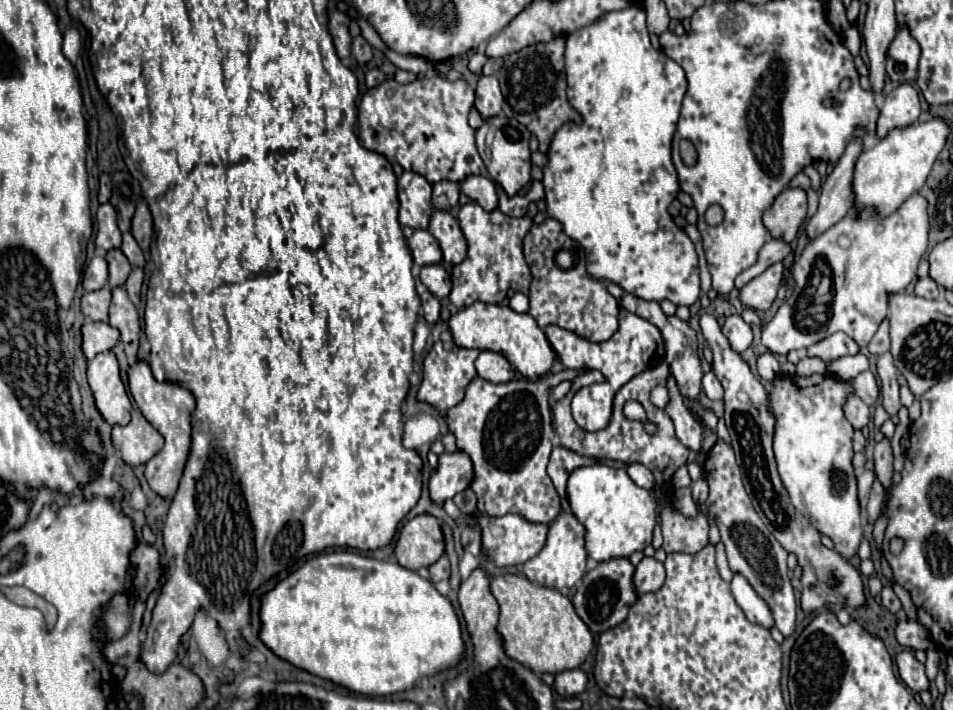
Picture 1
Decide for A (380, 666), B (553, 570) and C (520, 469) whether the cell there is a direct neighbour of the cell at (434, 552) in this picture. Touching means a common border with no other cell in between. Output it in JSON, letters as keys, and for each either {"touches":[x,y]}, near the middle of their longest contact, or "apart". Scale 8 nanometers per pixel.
{"A":{"touches":[406,568]},"B":"apart","C":"apart"}

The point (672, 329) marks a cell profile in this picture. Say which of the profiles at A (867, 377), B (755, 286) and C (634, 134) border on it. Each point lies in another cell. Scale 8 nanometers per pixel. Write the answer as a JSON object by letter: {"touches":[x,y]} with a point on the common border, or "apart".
{"A":"apart","B":"apart","C":{"touches":[641,298]}}

